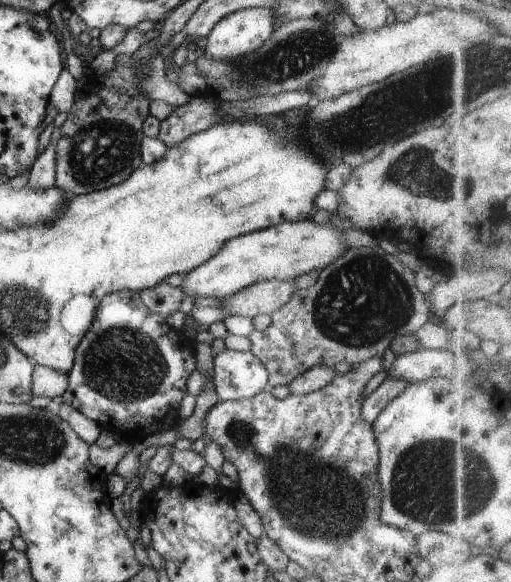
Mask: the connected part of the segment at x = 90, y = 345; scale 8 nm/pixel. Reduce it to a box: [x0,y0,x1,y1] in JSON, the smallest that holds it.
[62,290,197,445]

